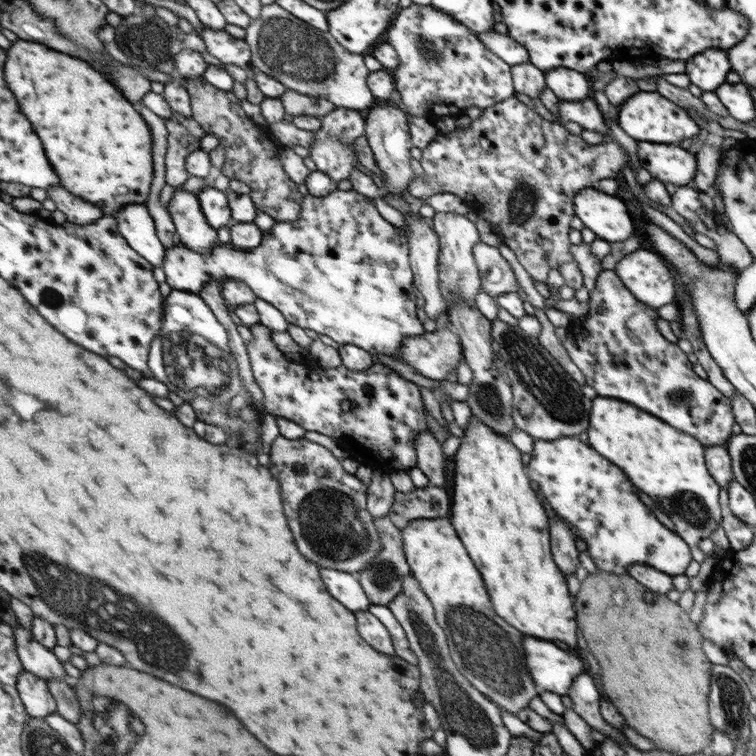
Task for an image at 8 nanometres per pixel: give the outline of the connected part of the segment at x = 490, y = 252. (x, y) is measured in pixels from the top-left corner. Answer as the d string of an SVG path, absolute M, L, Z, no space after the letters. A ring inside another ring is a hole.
M478 241L472 254L486 294L497 297L504 293L518 292L520 285L510 264L500 255L498 247Z

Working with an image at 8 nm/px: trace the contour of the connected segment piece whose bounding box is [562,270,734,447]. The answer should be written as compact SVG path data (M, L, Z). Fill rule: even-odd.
M614 270L600 272L594 288L589 292L588 314L573 318L562 343L568 356L584 373L587 384L596 389L597 396L620 398L624 402L632 402L634 406L648 410L648 414L656 414L656 418L664 418L664 422L668 422L676 430L682 430L699 439L704 446L725 446L728 438L732 436L732 426L734 426L730 398L726 398L722 392L716 390L711 382L694 374L686 353L656 330L656 318L658 318L656 308L648 308L631 291L626 290L624 282L620 282Z

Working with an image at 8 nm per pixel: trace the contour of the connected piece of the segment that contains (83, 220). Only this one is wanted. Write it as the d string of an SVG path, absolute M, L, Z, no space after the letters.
M54 186L50 188L49 197L58 203L59 210L67 216L67 221L88 225L100 221L105 212L99 206L72 194L64 186Z

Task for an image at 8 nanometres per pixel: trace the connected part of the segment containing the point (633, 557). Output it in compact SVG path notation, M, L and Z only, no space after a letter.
M578 436L561 437L555 440L534 439L531 460L530 463L528 463L528 474L530 474L528 475L530 480L538 482L538 488L545 498L545 502L549 506L550 511L556 514L556 516L560 516L566 524L572 526L572 534L574 534L574 537L580 536L580 538L586 542L588 554L590 554L590 558L593 560L598 570L604 570L604 572L608 570L608 573L612 574L628 574L628 566L632 566L632 564L646 564L646 566L652 566L652 568L669 575L684 574L687 571L688 565L692 562L692 556L690 556L690 550L688 550L688 546L686 546L686 541L680 538L680 535L676 536L676 534L666 528L664 524L658 522L658 518L654 516L654 512L638 498L638 488L624 476L624 472L622 472L618 466L614 466L612 462L608 462L604 456L600 456L600 454L596 452L596 449L590 448L588 444L584 444L582 440L578 439Z

